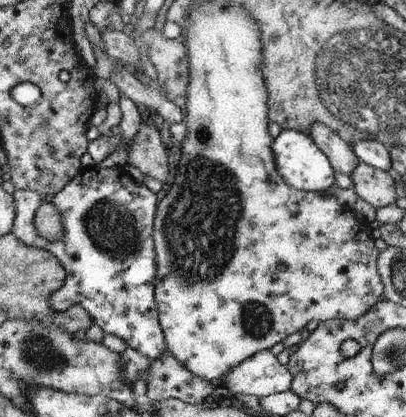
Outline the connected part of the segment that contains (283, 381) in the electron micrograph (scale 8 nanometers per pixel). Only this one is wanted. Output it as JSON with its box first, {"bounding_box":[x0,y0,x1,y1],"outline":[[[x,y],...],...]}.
{"bounding_box":[217,349,292,398],"outline":[[[264,349],[224,373],[217,385],[220,392],[227,395],[242,394],[261,398],[290,390],[292,379],[286,366],[278,361],[271,350]]]}

